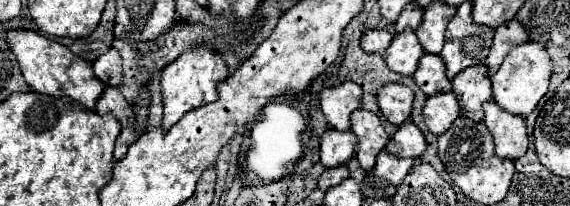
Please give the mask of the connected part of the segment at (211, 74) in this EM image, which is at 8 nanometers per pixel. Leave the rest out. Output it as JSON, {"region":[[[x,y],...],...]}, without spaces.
{"region":[[[204,45],[196,51],[184,51],[174,63],[170,63],[160,75],[160,89],[162,89],[162,103],[164,103],[164,115],[162,115],[164,131],[176,125],[184,117],[184,113],[216,101],[218,99],[216,87],[226,77],[228,77],[228,67],[224,59],[218,53],[206,49]]]}

